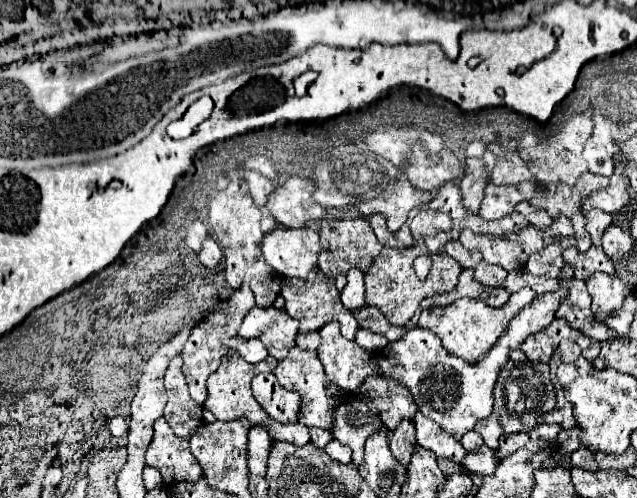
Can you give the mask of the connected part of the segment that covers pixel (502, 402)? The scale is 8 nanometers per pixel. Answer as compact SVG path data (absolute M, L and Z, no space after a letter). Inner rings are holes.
M508 360L500 370L494 388L494 410L488 418L484 418L484 422L480 420L474 430L484 438L486 446L496 450L500 436L532 430L542 420L542 416L554 408L554 404L556 404L556 394L550 382L548 364L530 362L530 360L526 362Z

